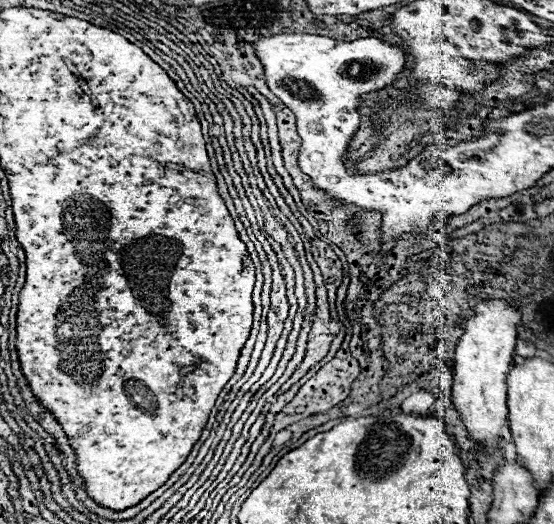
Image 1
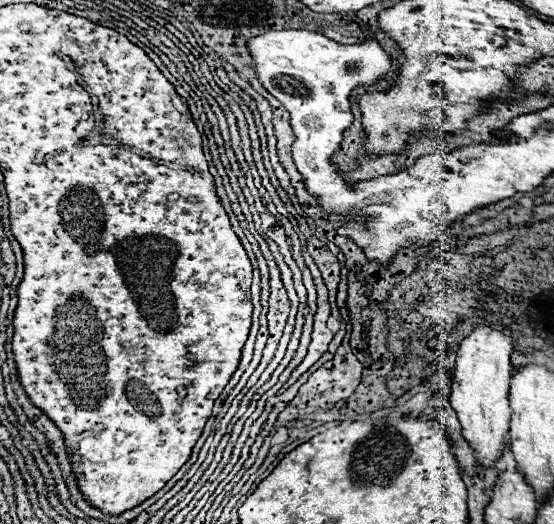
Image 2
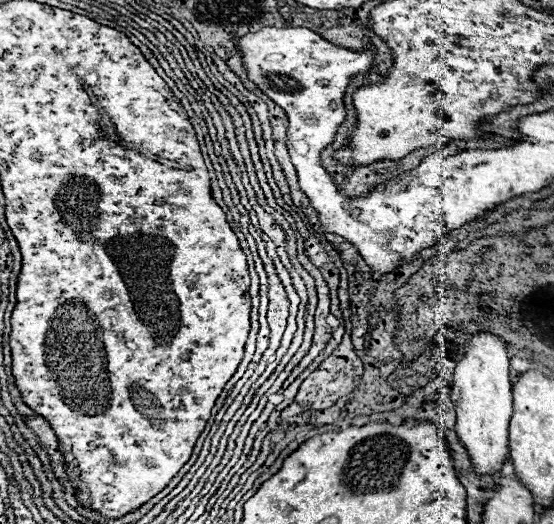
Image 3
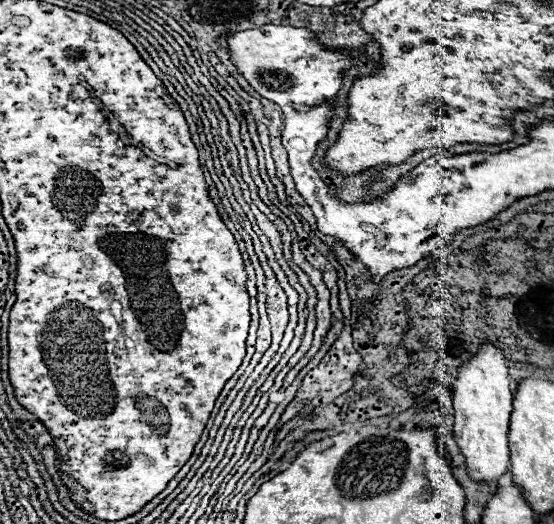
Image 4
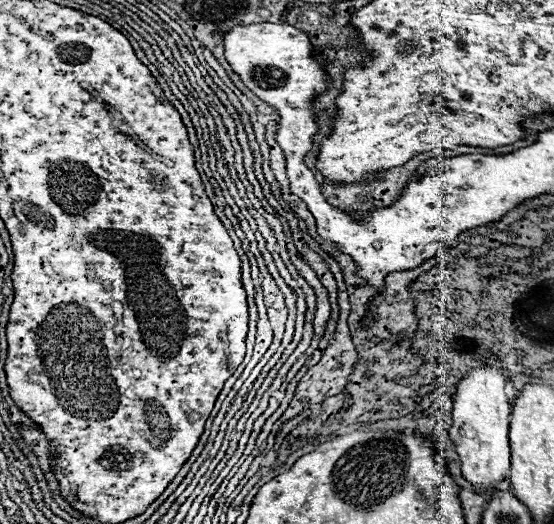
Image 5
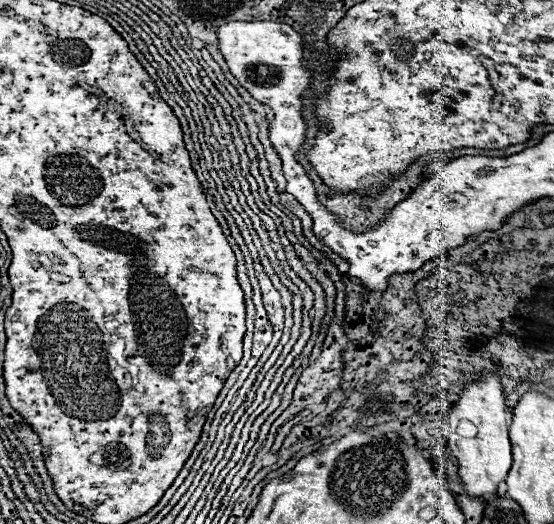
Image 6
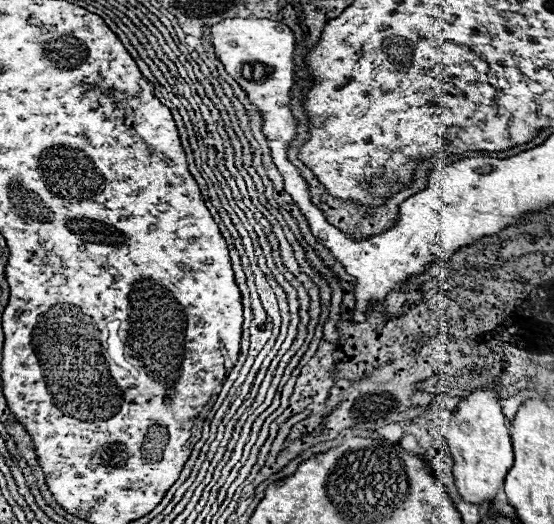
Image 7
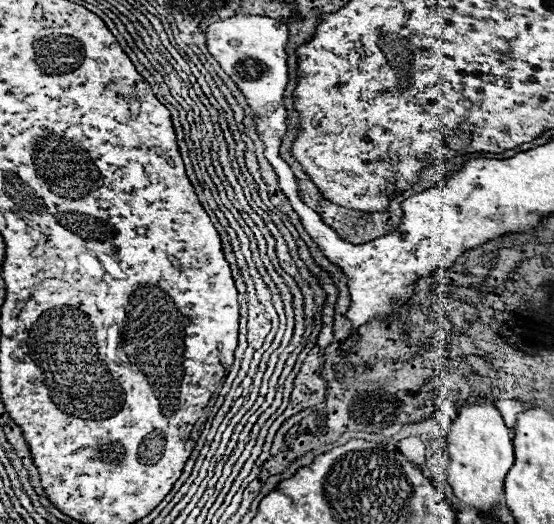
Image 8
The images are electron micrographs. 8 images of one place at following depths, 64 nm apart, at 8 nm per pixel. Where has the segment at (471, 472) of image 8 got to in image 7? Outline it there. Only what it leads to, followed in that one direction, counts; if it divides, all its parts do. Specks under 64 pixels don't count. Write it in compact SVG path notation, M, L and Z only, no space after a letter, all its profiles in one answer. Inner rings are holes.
M494 388L472 390L450 416L448 446L454 456L454 482L466 502L492 500L512 468L512 444L506 416Z

